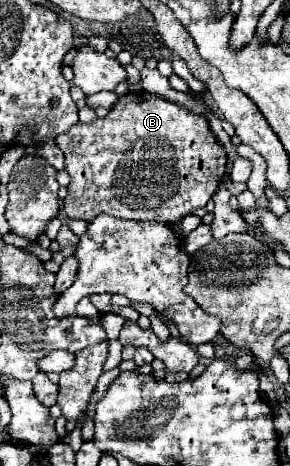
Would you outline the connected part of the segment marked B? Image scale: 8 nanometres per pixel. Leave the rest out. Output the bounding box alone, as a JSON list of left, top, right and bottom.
[56,90,226,224]

